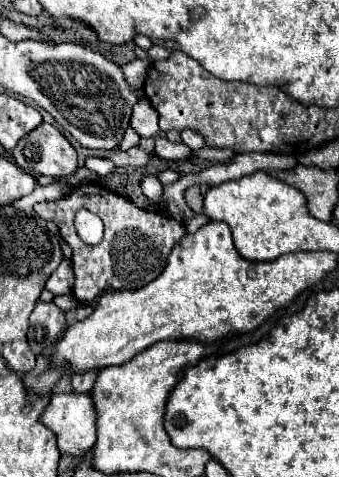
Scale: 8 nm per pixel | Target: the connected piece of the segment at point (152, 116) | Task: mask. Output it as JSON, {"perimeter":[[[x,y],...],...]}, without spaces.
{"perimeter":[[[146,97],[134,107],[132,125],[134,125],[134,131],[140,137],[154,137],[160,131],[158,113],[156,113],[156,109],[152,109],[152,105],[150,105],[150,101]]]}

